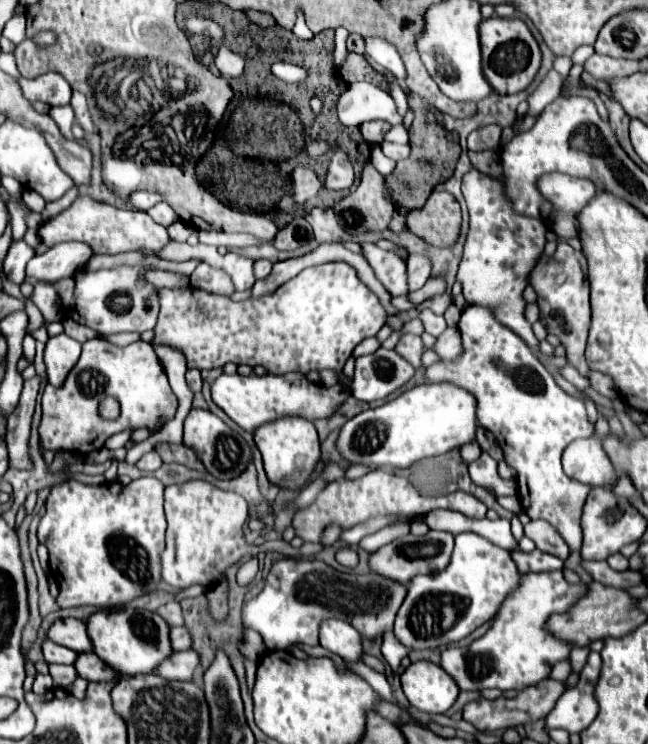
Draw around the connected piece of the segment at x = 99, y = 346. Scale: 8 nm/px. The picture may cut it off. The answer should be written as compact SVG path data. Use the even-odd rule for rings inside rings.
M90 339L82 345L82 355L68 373L64 385L46 385L44 389L40 443L46 449L80 451L88 455L102 449L106 439L118 431L140 427L158 431L160 419L170 421L176 413L176 407L176 395L172 393L164 367L150 343L136 341L126 347L118 347L104 339ZM106 395L114 395L120 401L122 413L116 421L106 421L98 415L98 403Z

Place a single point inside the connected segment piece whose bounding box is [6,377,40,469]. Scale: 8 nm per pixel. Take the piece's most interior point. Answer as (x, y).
(19, 421)

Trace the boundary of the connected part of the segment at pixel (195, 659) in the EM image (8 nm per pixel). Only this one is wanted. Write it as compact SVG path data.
M194 649L188 651L176 651L172 657L168 657L160 667L158 675L166 679L176 679L176 681L192 681L194 669L200 665L200 653Z

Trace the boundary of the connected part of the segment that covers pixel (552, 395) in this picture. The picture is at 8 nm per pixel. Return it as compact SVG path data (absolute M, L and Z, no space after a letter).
M468 305L462 311L458 331L462 335L462 345L464 353L456 361L440 361L434 363L432 367L426 369L426 379L430 383L452 383L456 387L462 387L470 391L476 397L478 405L478 423L492 431L500 447L504 449L506 463L512 465L518 471L518 495L522 505L526 507L526 515L530 519L546 519L550 521L558 533L564 537L568 547L572 551L578 551L582 545L582 529L580 529L580 515L582 507L586 503L588 491L592 489L586 483L580 483L576 479L570 479L560 465L562 451L568 443L580 439L580 437L594 437L596 427L590 423L588 413L584 409L584 403L572 395L568 395L564 389L560 389L554 383L554 377L548 373L548 369L538 361L538 357L530 351L530 347L508 327L498 323L496 315L492 313L490 307L482 305Z

